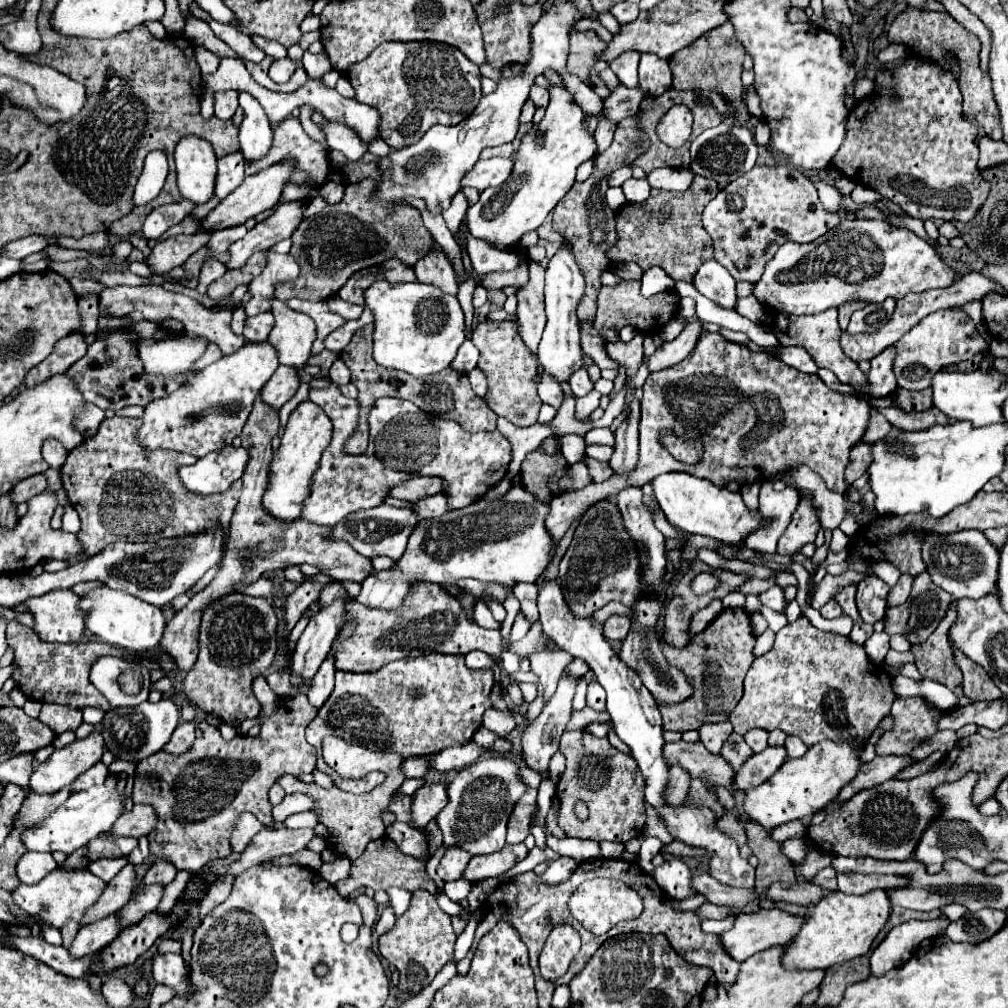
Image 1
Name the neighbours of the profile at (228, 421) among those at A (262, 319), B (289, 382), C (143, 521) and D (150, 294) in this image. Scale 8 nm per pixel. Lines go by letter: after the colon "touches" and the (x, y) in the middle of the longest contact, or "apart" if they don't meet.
A: touches (257, 341)
B: touches (270, 377)
C: touches (160, 447)
D: touches (235, 350)

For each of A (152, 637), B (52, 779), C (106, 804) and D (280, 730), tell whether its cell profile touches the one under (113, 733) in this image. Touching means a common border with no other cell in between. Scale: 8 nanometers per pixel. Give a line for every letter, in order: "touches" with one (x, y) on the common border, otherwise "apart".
A: apart
B: touches (102, 738)
C: apart
D: touches (150, 755)

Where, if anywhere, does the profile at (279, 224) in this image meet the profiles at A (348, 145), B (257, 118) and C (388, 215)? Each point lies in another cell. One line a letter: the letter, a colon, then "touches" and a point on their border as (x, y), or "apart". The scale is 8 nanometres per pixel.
A: apart
B: apart
C: touches (296, 228)

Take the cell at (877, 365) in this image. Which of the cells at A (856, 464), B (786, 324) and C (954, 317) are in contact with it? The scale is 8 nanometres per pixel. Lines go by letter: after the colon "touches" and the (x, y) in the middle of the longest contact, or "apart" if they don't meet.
A: apart
B: touches (868, 382)
C: touches (894, 365)

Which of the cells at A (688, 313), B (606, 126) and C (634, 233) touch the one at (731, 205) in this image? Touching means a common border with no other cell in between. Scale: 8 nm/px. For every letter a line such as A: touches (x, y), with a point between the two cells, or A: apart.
A: apart
B: apart
C: touches (704, 226)

